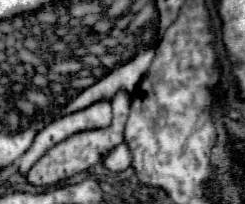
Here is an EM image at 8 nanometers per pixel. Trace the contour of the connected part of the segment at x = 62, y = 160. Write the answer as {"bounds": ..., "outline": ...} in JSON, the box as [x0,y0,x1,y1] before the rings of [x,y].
{"bounds":[28,92,130,186],"outline":[[[126,92],[116,94],[116,98],[112,100],[114,120],[112,120],[110,128],[102,128],[102,130],[94,130],[94,132],[80,132],[80,134],[74,134],[74,136],[66,138],[64,142],[56,144],[54,148],[50,148],[50,152],[46,152],[46,156],[42,156],[42,160],[38,160],[38,164],[34,164],[34,168],[30,168],[28,182],[32,186],[52,186],[52,184],[58,184],[60,180],[66,180],[66,178],[98,164],[104,156],[108,156],[108,152],[112,148],[116,148],[124,140],[124,124],[126,124],[128,110],[130,110],[130,96]]]}

